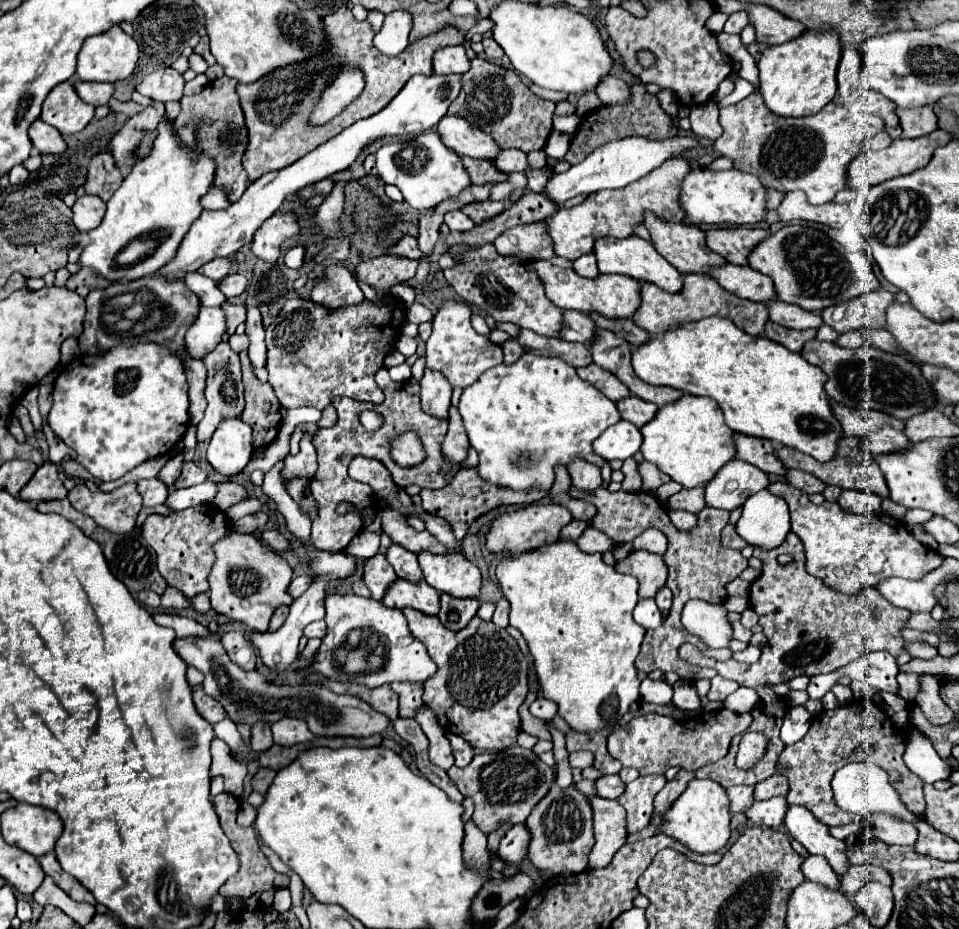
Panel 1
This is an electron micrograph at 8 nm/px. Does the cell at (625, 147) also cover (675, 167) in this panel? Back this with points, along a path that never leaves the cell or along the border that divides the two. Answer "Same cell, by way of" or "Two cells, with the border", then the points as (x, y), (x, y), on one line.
Two cells, with the border (589, 195), (600, 190), (624, 188), (624, 186), (628, 186), (628, 184), (651, 173), (652, 170), (661, 166), (670, 158), (684, 155)

